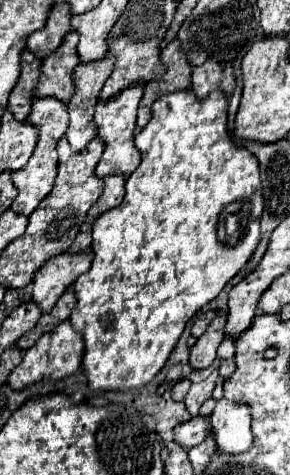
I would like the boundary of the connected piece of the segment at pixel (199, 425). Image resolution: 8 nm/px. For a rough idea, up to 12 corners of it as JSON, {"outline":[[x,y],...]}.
{"outline":[[203,415],[181,423],[175,441],[185,449],[203,443],[213,435]]}

